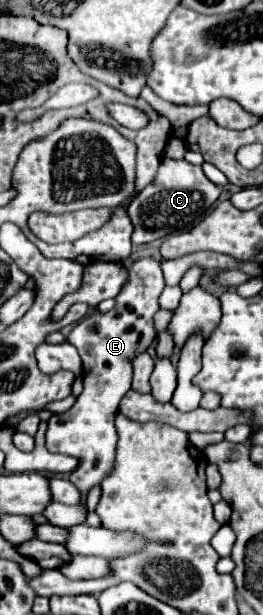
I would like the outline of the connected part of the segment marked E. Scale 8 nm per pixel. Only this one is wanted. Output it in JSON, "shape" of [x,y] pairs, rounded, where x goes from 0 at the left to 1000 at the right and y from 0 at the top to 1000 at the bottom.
{"shape":[[[578,418],[517,421],[487,434],[487,457],[441,483],[441,499],[411,509],[342,509],[259,545],[259,554],[297,567],[319,590],[319,636],[266,668],[198,675],[175,701],[175,727],[198,737],[228,733],[236,740],[274,740],[312,750],[297,753],[297,763],[266,769],[266,782],[297,789],[297,795],[312,795],[304,821],[327,821],[335,798],[350,792],[373,792],[388,779],[418,776],[418,763],[433,763],[433,681],[456,649],[479,642],[479,636],[494,636],[510,584],[532,574],[563,571],[563,564],[593,551],[578,515],[608,502],[601,483],[624,467],[631,460],[608,424]]]}

